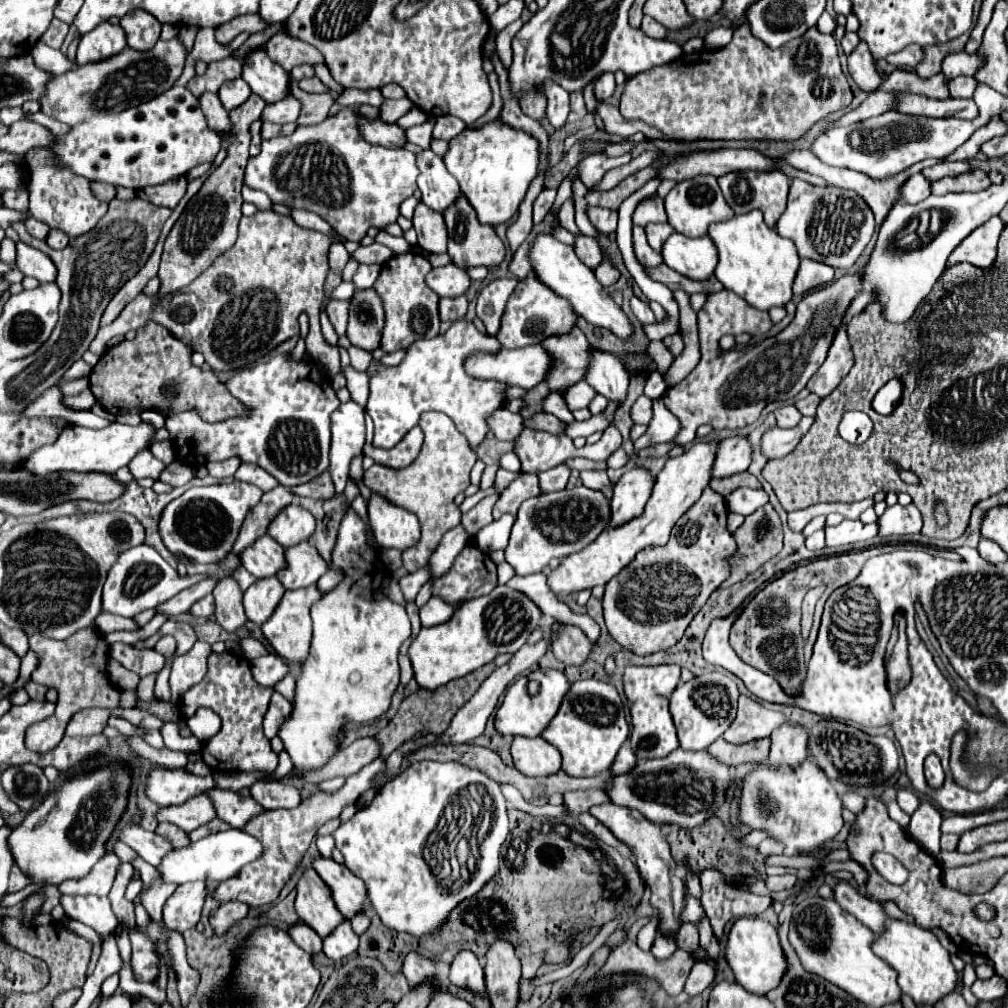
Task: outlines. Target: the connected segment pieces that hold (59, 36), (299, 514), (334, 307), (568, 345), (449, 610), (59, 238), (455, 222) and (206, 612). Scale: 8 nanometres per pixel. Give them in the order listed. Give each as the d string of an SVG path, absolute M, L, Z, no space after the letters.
M53 19L51 25L49 25L49 29L43 33L41 41L43 41L45 45L53 47L53 49L59 49L59 47L63 45L63 39L65 39L67 31L69 31L69 25L67 25L67 23L63 23L63 21L59 21L59 19Z
M297 503L287 505L279 515L269 523L269 535L281 543L283 547L297 545L301 541L307 541L315 531L315 519L311 513L307 513Z
M329 301L327 303L327 317L331 321L331 325L335 327L337 335L345 335L347 329L347 317L349 317L349 303L347 301Z
M575 327L571 335L549 337L543 347L555 359L555 369L547 377L547 383L553 393L565 395L575 383L583 381L591 363L591 347L579 327Z
M431 597L427 601L427 605L423 605L419 609L421 615L421 625L423 627L433 627L433 625L441 625L445 621L451 619L451 615L461 607L461 603L447 603L439 597Z
M53 229L47 237L47 245L51 249L63 249L63 247L67 247L67 241L69 241L69 237L63 235L63 231L57 231L57 229Z
M465 197L457 199L455 205L451 205L445 213L445 223L447 223L447 229L449 229L449 257L451 257L451 263L457 265L459 269L467 271L469 267L479 267L479 265L499 265L505 257L505 247L501 243L501 239L495 235L493 227L491 225L481 225L477 221L477 215L475 211L471 209L469 201Z
M207 595L207 597L203 597L201 601L197 601L197 603L191 607L191 613L193 613L195 617L205 617L205 619L209 619L209 617L215 613L213 595Z

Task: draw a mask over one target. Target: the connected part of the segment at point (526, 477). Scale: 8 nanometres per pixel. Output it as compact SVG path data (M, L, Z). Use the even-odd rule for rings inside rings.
M523 473L521 477L517 477L497 499L495 507L493 507L493 519L499 519L501 515L505 513L511 513L513 517L517 515L519 511L519 505L525 501L525 499L531 499L531 497L537 497L541 495L541 487L539 487L539 479L537 475L529 475L529 473Z

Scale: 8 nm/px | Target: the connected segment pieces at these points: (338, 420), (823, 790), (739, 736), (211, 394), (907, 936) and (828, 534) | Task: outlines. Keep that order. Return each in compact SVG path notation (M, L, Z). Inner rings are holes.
M353 401L341 403L341 407L331 415L331 431L333 441L331 441L329 473L333 477L335 495L343 495L345 483L349 479L347 477L349 463L355 455L363 453L365 445L363 409Z
M811 761L799 765L797 771L773 771L767 763L761 763L755 773L741 783L739 791L739 823L753 829L767 829L771 837L797 851L811 851L843 829L843 803L827 775Z
M741 695L737 717L731 723L731 727L725 731L723 739L731 745L743 745L749 741L771 737L771 733L779 729L783 723L789 723L783 713L771 711L759 701Z
M149 321L145 327L137 329L133 341L121 341L99 359L89 375L89 387L101 407L111 415L139 415L153 409L171 417L187 407L195 407L195 411L199 411L203 419L209 419L209 423L241 415L243 405L231 397L215 373L205 373L195 367L191 363L191 353L193 351L175 339L163 325Z
M889 919L883 933L875 935L871 945L875 955L879 955L897 971L897 983L901 991L907 993L917 1005L935 1005L957 985L957 973L949 961L949 951L931 931L923 927L899 919Z
M844 520L837 526L825 527L823 555L843 554L867 548L878 535L877 523L863 524L860 520Z

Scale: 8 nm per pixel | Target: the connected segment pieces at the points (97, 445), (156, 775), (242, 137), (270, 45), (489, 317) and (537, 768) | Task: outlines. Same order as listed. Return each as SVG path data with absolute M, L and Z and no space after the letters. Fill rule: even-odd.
M111 423L105 429L87 429L87 427L67 427L55 443L37 447L29 455L29 459L23 459L17 467L29 471L31 475L37 477L47 477L51 473L59 471L99 471L99 473L115 473L119 467L125 467L141 449L149 447L149 439L155 435L155 429L147 423L141 423L137 427L121 425L121 423Z
M155 767L147 777L147 795L159 807L183 805L183 801L207 793L215 787L217 783L213 775L197 777L197 775L189 775L185 769L169 771L163 767Z
M251 95L247 103L239 105L229 113L231 119L231 131L227 133L227 145L229 155L225 161L207 177L201 191L187 203L183 215L177 219L173 229L169 231L165 239L165 249L161 255L161 267L159 267L159 297L165 297L169 293L175 293L177 289L187 287L193 279L197 279L213 261L219 257L227 247L233 247L237 241L237 227L241 219L241 187L243 187L243 175L245 165L249 161L249 127L253 121L261 119L263 99L259 95Z
M287 33L273 35L263 47L269 53L269 57L275 63L279 63L285 71L291 71L293 67L303 65L303 63L309 63L309 65L323 63L323 55L313 45L307 45L299 39L293 39Z
M505 277L505 279L495 279L487 287L481 289L477 297L476 315L485 325L489 335L497 335L507 299L511 291L517 287L517 283L519 279Z
M515 737L511 757L513 765L529 777L545 777L561 769L561 753L543 737Z

